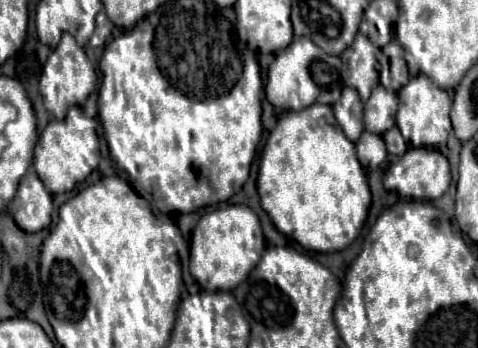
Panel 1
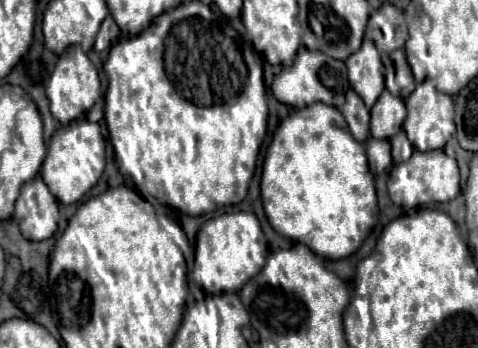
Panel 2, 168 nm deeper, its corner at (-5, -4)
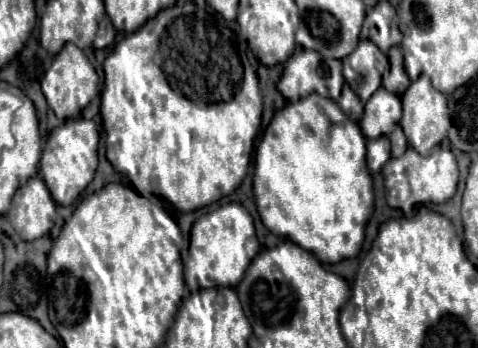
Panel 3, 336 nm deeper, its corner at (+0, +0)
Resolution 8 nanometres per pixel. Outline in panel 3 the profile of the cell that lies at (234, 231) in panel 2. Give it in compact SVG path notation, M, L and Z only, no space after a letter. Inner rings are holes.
M236 202L200 216L190 233L189 261L184 263L184 279L190 290L235 287L261 249L252 216Z

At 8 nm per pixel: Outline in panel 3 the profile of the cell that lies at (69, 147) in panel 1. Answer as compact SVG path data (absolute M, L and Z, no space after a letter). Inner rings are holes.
M84 118L66 120L62 126L50 132L40 158L40 176L46 182L56 204L70 206L78 198L78 194L92 182L94 172L98 168L99 140L100 132L97 124Z

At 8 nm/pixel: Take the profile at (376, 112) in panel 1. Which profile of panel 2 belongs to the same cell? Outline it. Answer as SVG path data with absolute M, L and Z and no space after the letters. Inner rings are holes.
M387 90L379 96L379 102L371 108L371 136L373 138L391 138L395 136L405 120L405 102L399 96L389 94Z

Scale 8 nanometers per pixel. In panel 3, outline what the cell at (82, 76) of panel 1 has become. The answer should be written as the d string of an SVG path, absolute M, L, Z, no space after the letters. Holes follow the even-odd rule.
M68 42L54 58L46 76L42 78L42 92L48 100L48 106L54 110L54 114L60 120L78 118L80 112L86 108L86 104L98 94L98 74L94 66L88 62L88 58L84 56L84 52L72 42Z

